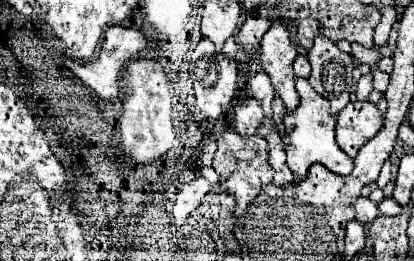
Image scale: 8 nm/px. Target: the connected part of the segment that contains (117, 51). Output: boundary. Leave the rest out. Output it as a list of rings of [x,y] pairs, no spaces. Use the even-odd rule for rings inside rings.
[[[109,27],[105,29],[103,35],[103,45],[101,45],[101,53],[97,59],[87,61],[87,63],[79,63],[73,59],[65,59],[65,67],[73,71],[73,75],[77,75],[81,81],[85,81],[101,99],[111,101],[117,97],[119,93],[119,71],[123,69],[125,61],[129,61],[131,57],[135,57],[139,51],[143,51],[147,47],[147,39],[143,37],[141,31],[137,29],[125,29],[125,27]]]

